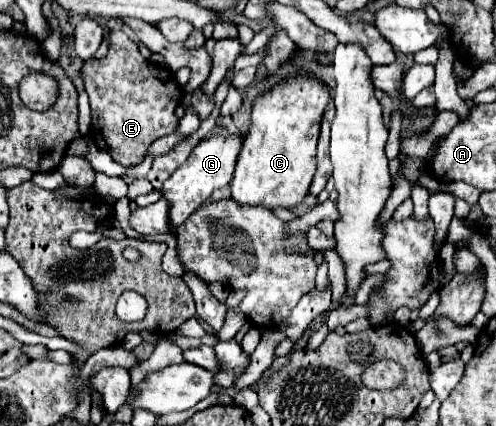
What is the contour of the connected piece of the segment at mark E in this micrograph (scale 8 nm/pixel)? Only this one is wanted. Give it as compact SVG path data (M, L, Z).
M123 31L109 33L109 43L109 53L103 59L91 59L81 69L93 115L89 135L93 135L99 149L109 151L113 161L129 167L143 161L147 147L155 139L175 131L179 123L175 109L183 99L183 91L175 75L167 67L145 59L139 45Z

